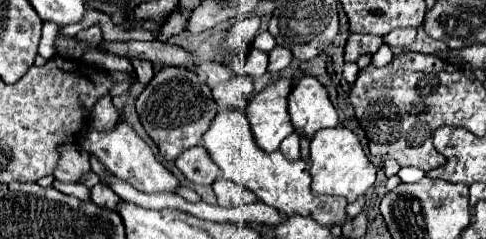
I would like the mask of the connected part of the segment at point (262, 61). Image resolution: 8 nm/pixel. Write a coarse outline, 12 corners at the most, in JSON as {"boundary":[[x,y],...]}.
{"boundary":[[251,47],[247,69],[235,69],[249,77],[261,77],[269,63],[267,53]]}

